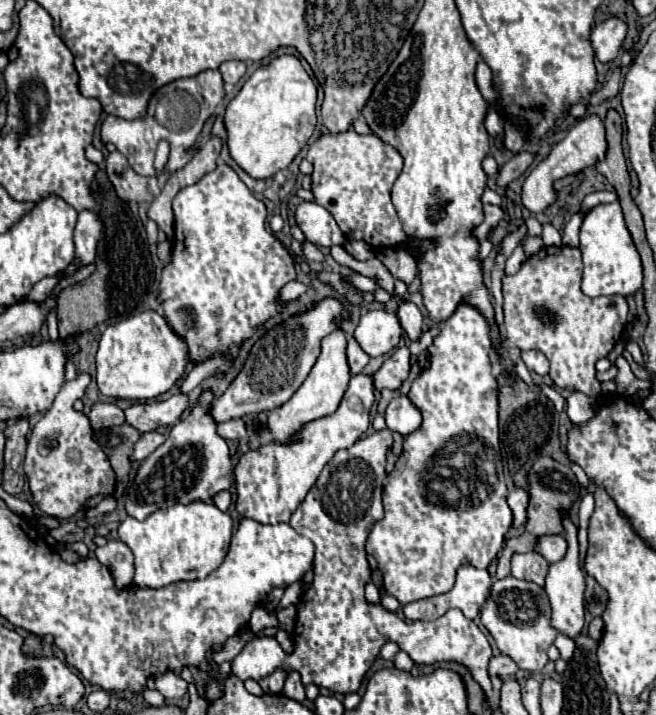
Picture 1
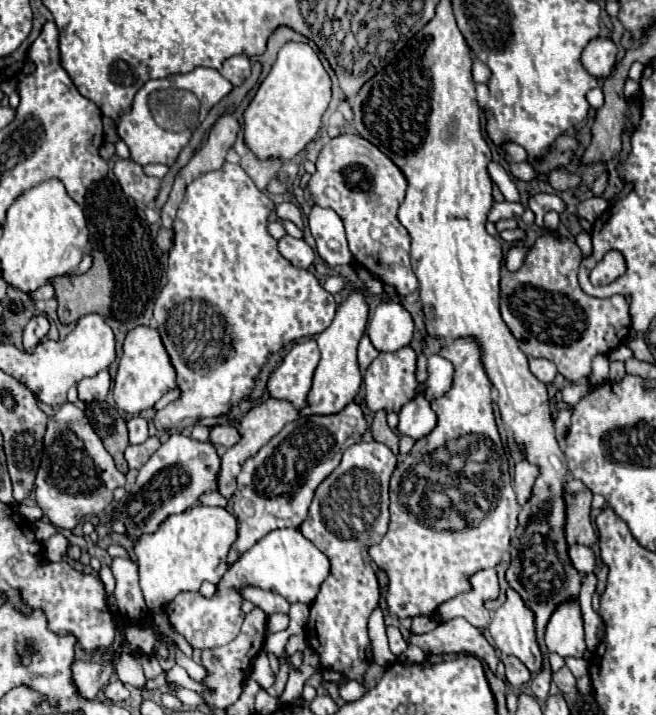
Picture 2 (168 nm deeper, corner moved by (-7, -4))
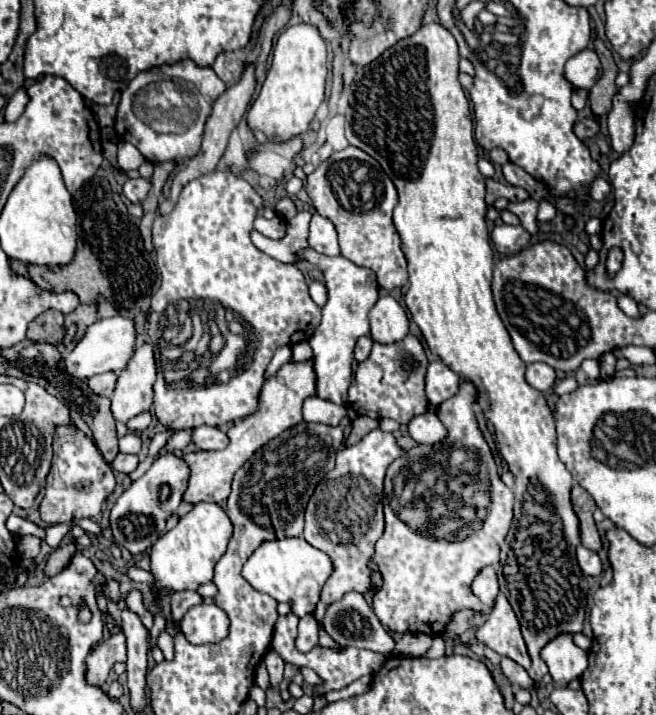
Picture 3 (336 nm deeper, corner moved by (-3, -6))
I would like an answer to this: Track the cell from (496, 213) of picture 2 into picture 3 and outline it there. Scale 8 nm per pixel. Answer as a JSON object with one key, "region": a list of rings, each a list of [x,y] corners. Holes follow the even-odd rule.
{"region":[[[529,198],[529,202],[519,202],[519,204],[509,204],[507,206],[509,212],[513,212],[515,216],[519,216],[521,224],[531,232],[537,234],[537,202],[533,198]]]}

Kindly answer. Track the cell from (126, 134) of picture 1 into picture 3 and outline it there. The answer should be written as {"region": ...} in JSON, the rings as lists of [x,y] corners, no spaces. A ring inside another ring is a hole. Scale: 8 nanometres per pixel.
{"region":[[[183,60],[177,64],[153,68],[149,72],[139,74],[121,94],[121,102],[117,108],[117,118],[115,118],[115,132],[121,140],[131,142],[149,162],[159,164],[167,160],[177,160],[181,162],[183,158],[193,158],[201,146],[201,134],[203,134],[203,124],[211,114],[213,102],[225,92],[225,84],[219,80],[219,76],[211,68],[201,68],[193,64],[191,60]]]}

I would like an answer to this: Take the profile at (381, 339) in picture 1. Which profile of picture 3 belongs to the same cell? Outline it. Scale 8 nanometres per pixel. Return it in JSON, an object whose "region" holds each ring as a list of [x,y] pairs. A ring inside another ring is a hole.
{"region":[[[385,294],[377,300],[373,310],[369,312],[371,322],[371,338],[379,344],[393,344],[407,336],[409,332],[409,320],[401,304]]]}

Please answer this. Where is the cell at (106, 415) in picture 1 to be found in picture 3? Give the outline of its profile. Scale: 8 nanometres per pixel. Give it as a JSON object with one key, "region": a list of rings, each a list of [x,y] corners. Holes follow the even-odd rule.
{"region":[[[127,432],[119,438],[119,450],[125,454],[139,454],[141,452],[141,438],[135,432]]]}

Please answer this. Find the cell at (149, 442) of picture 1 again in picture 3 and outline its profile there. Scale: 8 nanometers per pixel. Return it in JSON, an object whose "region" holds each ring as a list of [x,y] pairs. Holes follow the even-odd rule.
{"region":[[[117,454],[117,458],[113,460],[113,468],[123,474],[133,472],[137,468],[137,464],[139,464],[139,456],[135,456],[135,454]]]}

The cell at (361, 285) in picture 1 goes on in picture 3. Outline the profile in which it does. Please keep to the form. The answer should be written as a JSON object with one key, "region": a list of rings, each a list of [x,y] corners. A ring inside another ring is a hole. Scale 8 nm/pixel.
{"region":[[[311,282],[309,284],[309,294],[313,298],[313,302],[317,302],[319,306],[323,306],[327,302],[327,290],[323,282]]]}

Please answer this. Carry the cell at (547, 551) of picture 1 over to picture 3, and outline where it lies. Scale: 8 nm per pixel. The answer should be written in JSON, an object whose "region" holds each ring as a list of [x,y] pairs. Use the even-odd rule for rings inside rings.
{"region":[[[579,546],[577,548],[577,562],[579,562],[579,566],[581,566],[581,570],[583,570],[585,576],[597,578],[601,574],[603,566],[601,566],[601,558],[597,556],[597,552],[587,550],[585,546]]]}

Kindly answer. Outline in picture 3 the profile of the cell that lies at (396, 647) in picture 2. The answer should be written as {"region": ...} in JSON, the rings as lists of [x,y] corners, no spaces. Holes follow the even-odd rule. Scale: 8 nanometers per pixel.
{"region":[[[403,634],[391,656],[423,656],[431,646],[431,640],[433,638],[427,634]]]}

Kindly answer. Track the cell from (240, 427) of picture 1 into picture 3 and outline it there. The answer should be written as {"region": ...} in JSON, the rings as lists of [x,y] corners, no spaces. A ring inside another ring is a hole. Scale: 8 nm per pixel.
{"region":[[[199,426],[199,428],[193,428],[191,436],[193,436],[193,442],[201,450],[223,450],[227,446],[227,442],[229,442],[227,434],[221,432],[219,428],[215,428],[215,426]]]}

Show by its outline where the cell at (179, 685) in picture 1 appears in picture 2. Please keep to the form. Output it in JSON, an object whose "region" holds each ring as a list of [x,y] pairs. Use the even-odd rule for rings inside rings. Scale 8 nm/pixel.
{"region":[[[175,664],[175,666],[173,666],[165,676],[167,676],[167,682],[175,682],[175,684],[179,684],[179,686],[183,686],[183,688],[189,688],[189,690],[198,693],[208,691],[203,684],[193,682],[191,676],[185,672],[185,668],[181,668],[181,666],[177,666],[177,664]]]}

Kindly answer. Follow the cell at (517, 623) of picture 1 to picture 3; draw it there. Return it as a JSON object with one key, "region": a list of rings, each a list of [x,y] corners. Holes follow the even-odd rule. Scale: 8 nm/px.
{"region":[[[499,594],[493,606],[491,616],[487,622],[477,628],[477,640],[495,650],[501,656],[507,656],[521,664],[525,670],[531,668],[531,658],[527,654],[523,636],[521,636],[521,626],[517,622],[517,616],[509,604],[509,600]]]}

